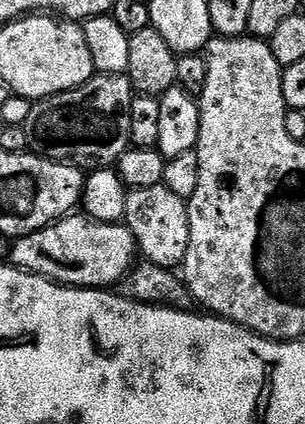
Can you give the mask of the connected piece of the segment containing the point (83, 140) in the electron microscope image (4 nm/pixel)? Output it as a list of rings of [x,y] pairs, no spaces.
[[[127,74],[93,75],[86,85],[78,89],[70,89],[66,93],[58,93],[54,97],[37,99],[30,109],[30,117],[26,117],[23,128],[28,142],[28,151],[40,155],[43,159],[52,159],[56,163],[68,163],[71,167],[79,167],[85,172],[99,171],[102,167],[112,167],[118,157],[132,141],[130,137],[130,105],[134,98],[132,82]]]

